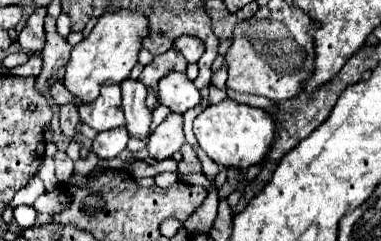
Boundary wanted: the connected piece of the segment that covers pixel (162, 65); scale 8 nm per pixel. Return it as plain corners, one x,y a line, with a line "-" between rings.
170,49
170,51
166,51
166,55
154,57
154,61
148,67
144,67
144,71
142,71
138,81
142,81
148,89
156,91
158,89
158,81
162,77
166,77
168,71
182,71
184,73
186,65
188,63
182,59
182,55
178,55
174,49

